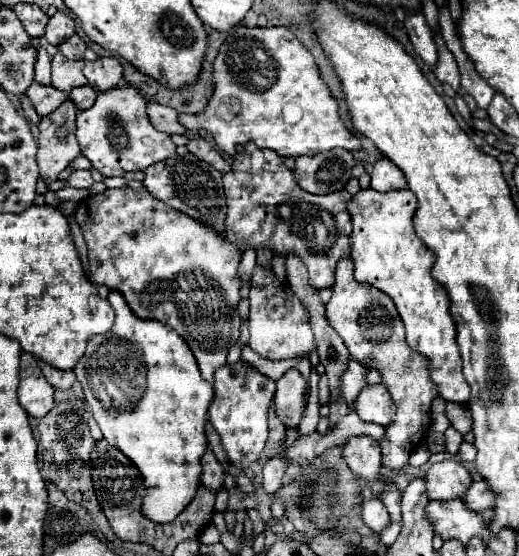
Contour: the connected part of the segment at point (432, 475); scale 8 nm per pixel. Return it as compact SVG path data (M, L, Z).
M448 459L442 463L436 463L428 469L426 477L426 495L428 499L458 499L464 495L466 487L470 487L472 477L462 467L462 463Z

